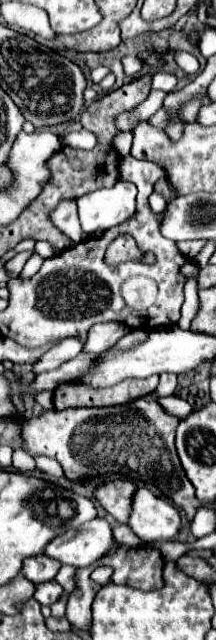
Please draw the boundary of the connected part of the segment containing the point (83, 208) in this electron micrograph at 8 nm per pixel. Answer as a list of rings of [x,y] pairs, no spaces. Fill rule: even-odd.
[[[118,179],[112,187],[102,187],[82,195],[76,201],[82,231],[92,235],[126,221],[130,215],[134,215],[136,193],[134,183]]]

